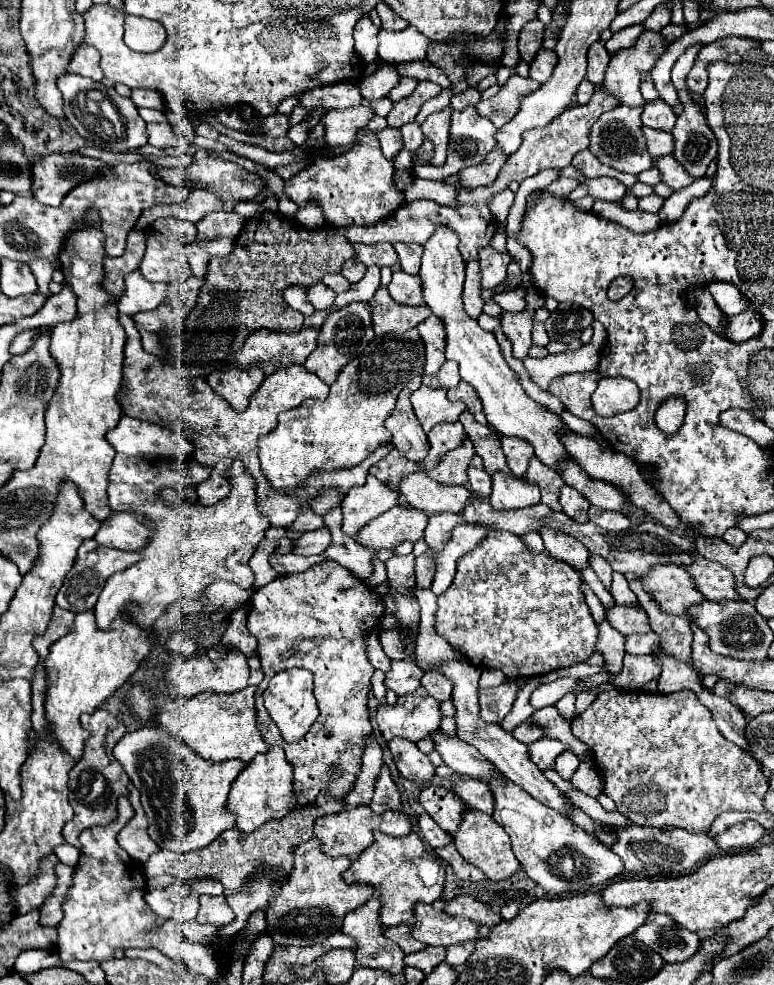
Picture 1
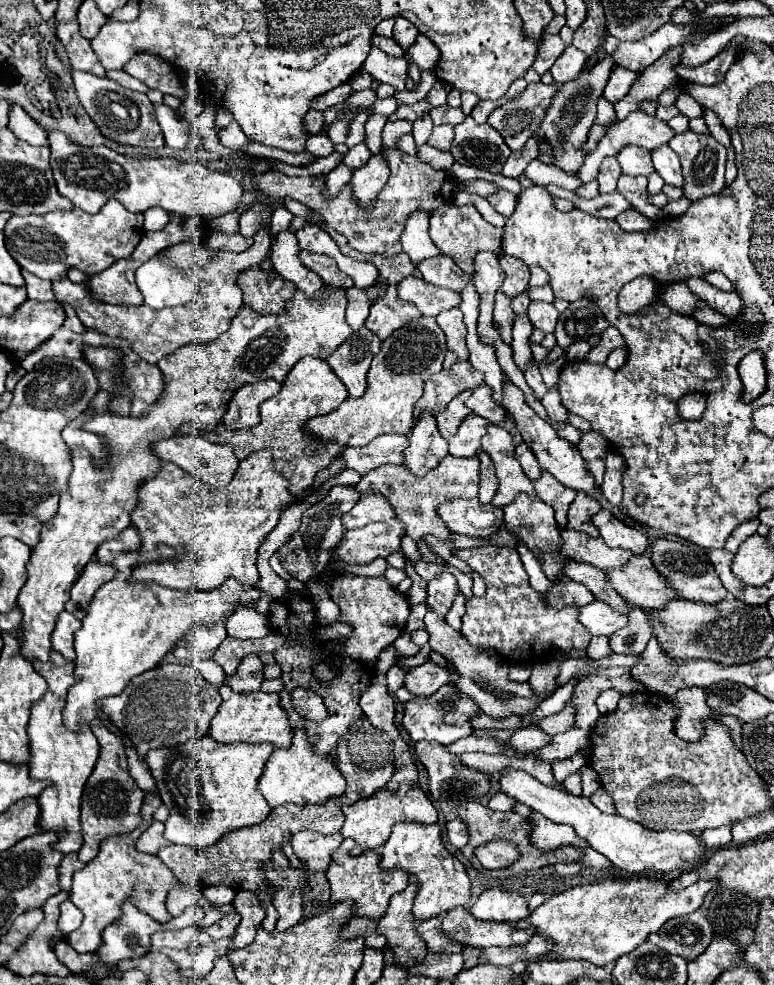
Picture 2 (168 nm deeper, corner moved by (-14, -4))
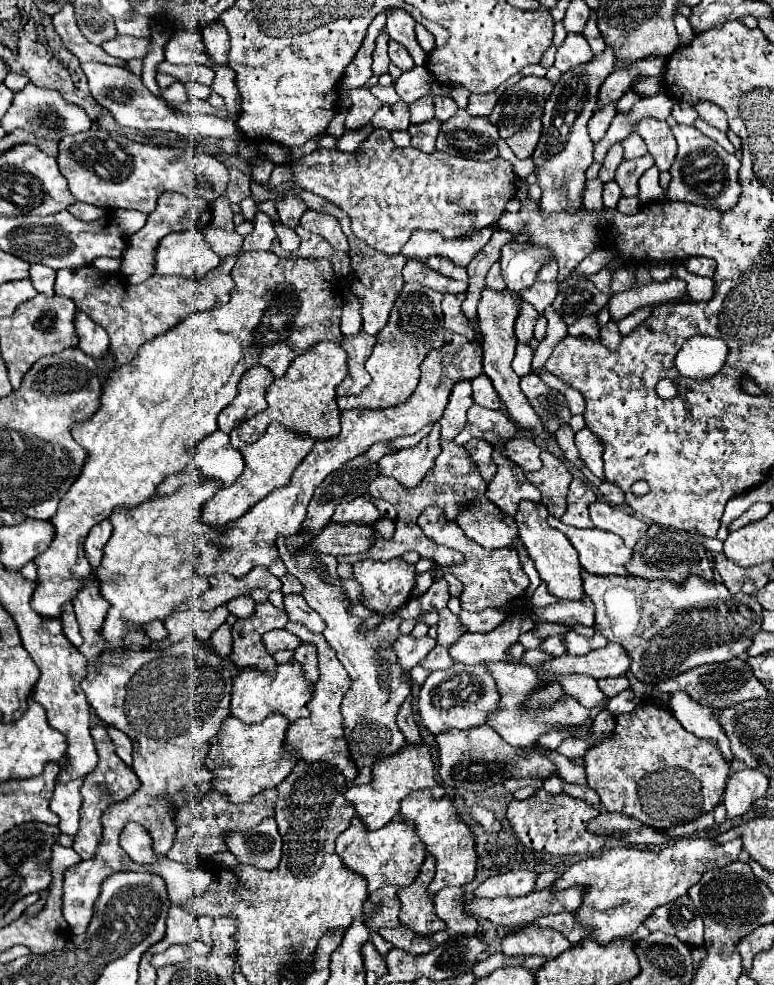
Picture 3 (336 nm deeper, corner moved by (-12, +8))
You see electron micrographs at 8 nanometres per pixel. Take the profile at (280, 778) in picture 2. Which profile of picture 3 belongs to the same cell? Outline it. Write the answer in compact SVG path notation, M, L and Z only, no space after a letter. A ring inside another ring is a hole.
M288 622L286 630L292 632L294 636L298 636L302 642L310 642L318 648L318 668L320 668L320 680L316 682L316 694L314 694L314 700L310 702L310 716L290 724L288 734L286 734L286 742L292 748L298 748L298 756L304 758L306 762L324 760L328 764L338 766L340 772L344 772L346 780L354 780L358 776L358 768L350 758L348 742L346 742L344 728L342 728L344 718L340 714L340 704L342 704L342 698L350 686L350 676L322 634L312 634L306 626L294 624L294 622Z

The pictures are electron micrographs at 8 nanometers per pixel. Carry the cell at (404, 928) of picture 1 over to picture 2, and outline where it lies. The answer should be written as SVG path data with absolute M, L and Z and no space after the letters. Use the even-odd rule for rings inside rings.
M440 918L416 922L416 932L424 940L428 952L462 952L462 944L456 944L456 940L448 940L440 928Z

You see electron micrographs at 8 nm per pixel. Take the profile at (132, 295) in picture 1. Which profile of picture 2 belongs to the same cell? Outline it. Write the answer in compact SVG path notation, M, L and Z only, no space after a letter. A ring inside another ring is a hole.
M158 256L150 258L136 270L136 284L144 296L144 304L154 310L188 304L198 290L194 280L184 272L176 272Z

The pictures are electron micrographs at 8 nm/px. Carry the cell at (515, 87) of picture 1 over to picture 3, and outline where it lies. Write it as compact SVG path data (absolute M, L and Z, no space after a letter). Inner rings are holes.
M526 76L510 86L494 106L490 122L498 126L500 138L510 138L526 128L534 118L542 118L544 102L550 98L552 84L546 78Z

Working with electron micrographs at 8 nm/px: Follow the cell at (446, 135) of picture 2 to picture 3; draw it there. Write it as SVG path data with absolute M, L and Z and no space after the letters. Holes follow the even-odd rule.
M432 118L428 122L422 122L422 124L410 124L408 132L410 132L410 146L422 150L422 152L434 152L434 142L436 142L436 136L440 132L440 120Z

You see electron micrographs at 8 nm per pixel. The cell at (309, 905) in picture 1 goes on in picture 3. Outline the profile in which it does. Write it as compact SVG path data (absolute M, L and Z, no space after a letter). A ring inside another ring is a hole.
M352 818L352 824L336 840L336 852L342 856L342 862L366 878L368 892L374 892L384 886L410 886L420 872L420 866L426 858L426 846L414 830L414 824L394 818L380 830L368 830L360 818Z

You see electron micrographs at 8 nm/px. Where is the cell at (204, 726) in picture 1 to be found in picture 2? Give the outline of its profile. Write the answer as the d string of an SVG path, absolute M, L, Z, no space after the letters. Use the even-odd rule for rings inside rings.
M228 686L220 688L222 704L218 712L214 714L210 722L208 736L220 744L236 744L236 742L248 742L248 744L264 744L270 742L276 748L290 748L292 742L292 730L288 726L286 712L280 708L280 700L276 694L266 694L262 690L250 692L250 694L236 694Z

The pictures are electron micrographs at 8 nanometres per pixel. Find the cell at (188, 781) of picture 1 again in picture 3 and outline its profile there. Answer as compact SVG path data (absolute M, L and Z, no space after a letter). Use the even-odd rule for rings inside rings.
M270 714L260 724L244 724L228 716L208 752L208 768L214 770L214 790L224 792L232 802L248 802L262 788L276 788L298 760L296 750L286 746L288 724L282 714Z

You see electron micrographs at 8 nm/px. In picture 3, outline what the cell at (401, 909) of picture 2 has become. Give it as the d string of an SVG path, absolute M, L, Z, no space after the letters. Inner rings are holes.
M432 854L426 856L418 880L410 886L398 890L398 898L402 902L400 922L406 928L416 930L418 934L434 934L438 930L446 930L446 924L436 916L434 904L430 902L428 886L436 872L436 858Z

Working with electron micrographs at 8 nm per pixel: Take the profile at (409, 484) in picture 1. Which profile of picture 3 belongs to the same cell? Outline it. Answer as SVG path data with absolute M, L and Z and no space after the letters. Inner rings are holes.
M480 500L462 510L456 522L468 538L478 542L486 550L516 548L514 542L518 540L518 526L514 518L506 516L504 512L484 512Z

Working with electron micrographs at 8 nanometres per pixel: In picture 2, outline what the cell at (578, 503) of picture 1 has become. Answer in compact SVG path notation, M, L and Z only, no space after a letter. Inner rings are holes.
M578 492L578 496L574 498L574 502L570 504L570 510L568 510L568 528L586 532L588 536L598 536L598 528L592 524L590 518L600 510L602 510L602 506L594 498L586 496L584 492Z

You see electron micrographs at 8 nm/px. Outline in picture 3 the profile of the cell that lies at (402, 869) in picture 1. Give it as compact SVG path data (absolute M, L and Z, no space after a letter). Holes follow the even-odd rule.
M430 790L412 792L402 800L400 814L402 814L402 820L414 822L416 832L420 834L422 842L426 844L426 850L432 856L436 856L436 876L428 888L430 894L438 892L438 888L444 888L444 886L464 886L474 880L476 860L478 860L476 850L474 850L476 836L470 830L470 826L458 818L456 808L448 796L434 798Z

